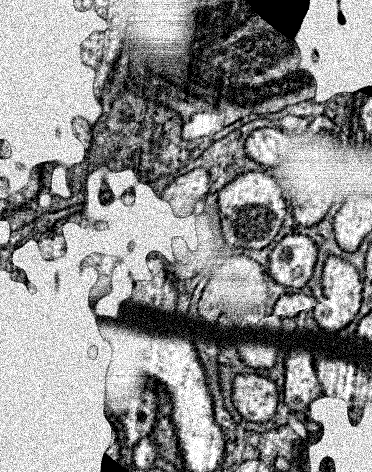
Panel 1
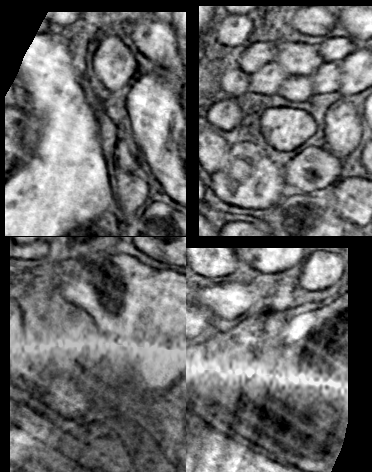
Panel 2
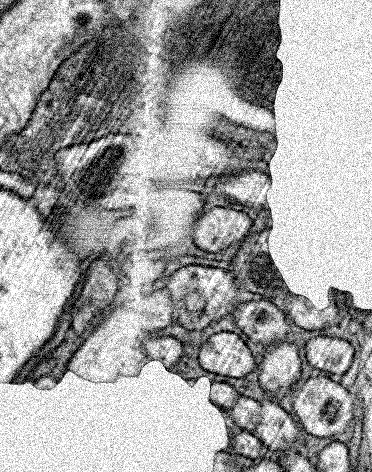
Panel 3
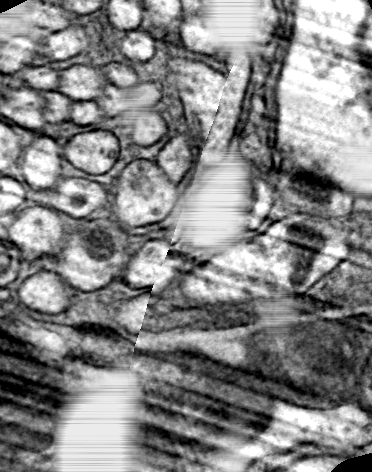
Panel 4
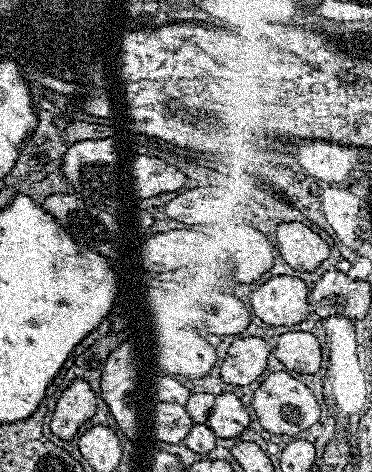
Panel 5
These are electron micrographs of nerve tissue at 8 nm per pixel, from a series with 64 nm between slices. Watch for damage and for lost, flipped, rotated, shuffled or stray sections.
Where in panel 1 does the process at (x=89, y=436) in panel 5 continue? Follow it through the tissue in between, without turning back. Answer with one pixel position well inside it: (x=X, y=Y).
(x=303, y=388)

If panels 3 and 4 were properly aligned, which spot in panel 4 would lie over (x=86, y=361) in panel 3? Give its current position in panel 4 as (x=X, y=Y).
(x=236, y=74)

